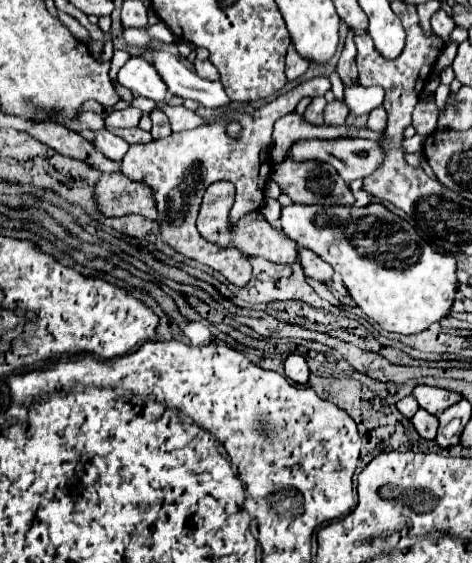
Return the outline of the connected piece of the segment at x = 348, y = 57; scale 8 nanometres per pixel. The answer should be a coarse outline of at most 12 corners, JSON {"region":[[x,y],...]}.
{"region":[[348,32],[336,72],[344,88],[358,84],[354,32]]}

